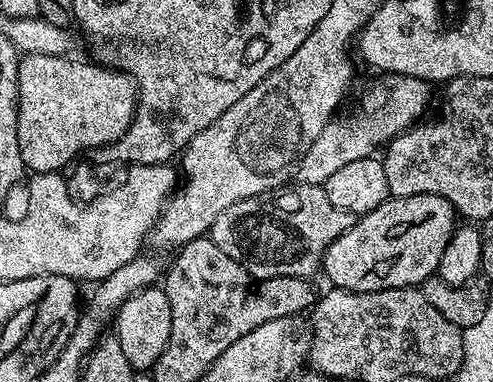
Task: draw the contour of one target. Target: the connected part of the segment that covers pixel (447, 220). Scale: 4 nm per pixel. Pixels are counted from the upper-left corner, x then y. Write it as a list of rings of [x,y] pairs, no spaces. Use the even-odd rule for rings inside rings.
[[[418,194],[404,198],[388,196],[373,212],[356,217],[355,223],[323,253],[322,273],[327,273],[330,285],[349,292],[377,292],[378,290],[406,290],[418,287],[438,271],[441,252],[457,228],[455,208],[449,200],[432,194]]]

